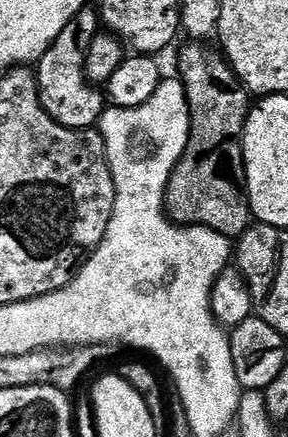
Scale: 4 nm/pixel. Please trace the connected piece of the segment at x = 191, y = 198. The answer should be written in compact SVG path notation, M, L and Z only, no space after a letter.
M191 44L180 49L178 77L183 80L187 103L191 113L191 135L181 160L175 165L171 179L167 181L165 209L172 222L181 226L204 226L232 240L238 239L253 224L251 205L247 199L247 188L243 176L243 129L253 105L252 95L240 82L231 63L218 49L210 50L207 44Z

